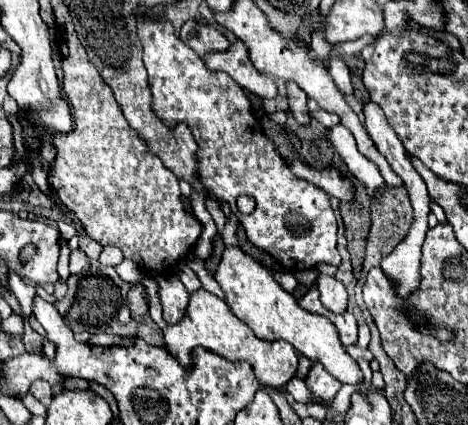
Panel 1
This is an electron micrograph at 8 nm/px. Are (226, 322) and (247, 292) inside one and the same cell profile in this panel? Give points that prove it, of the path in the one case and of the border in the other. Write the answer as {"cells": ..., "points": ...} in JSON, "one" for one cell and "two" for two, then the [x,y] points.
{"cells":"two","points":[[226,302],[231,312],[239,320],[245,322],[253,330],[257,338],[265,342],[285,341],[293,346],[298,354]]}

